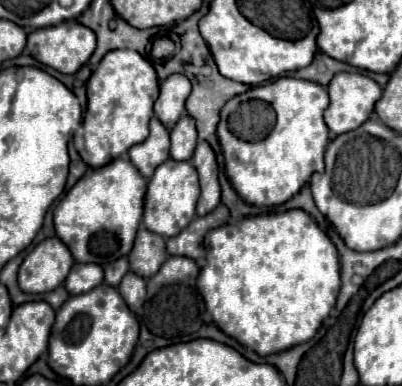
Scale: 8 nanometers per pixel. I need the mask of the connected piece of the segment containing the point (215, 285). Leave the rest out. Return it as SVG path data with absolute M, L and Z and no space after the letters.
M301 208L247 216L235 224L223 224L207 234L207 264L201 268L197 288L215 324L259 356L283 352L315 336L321 322L329 316L339 294L339 258L335 244Z

